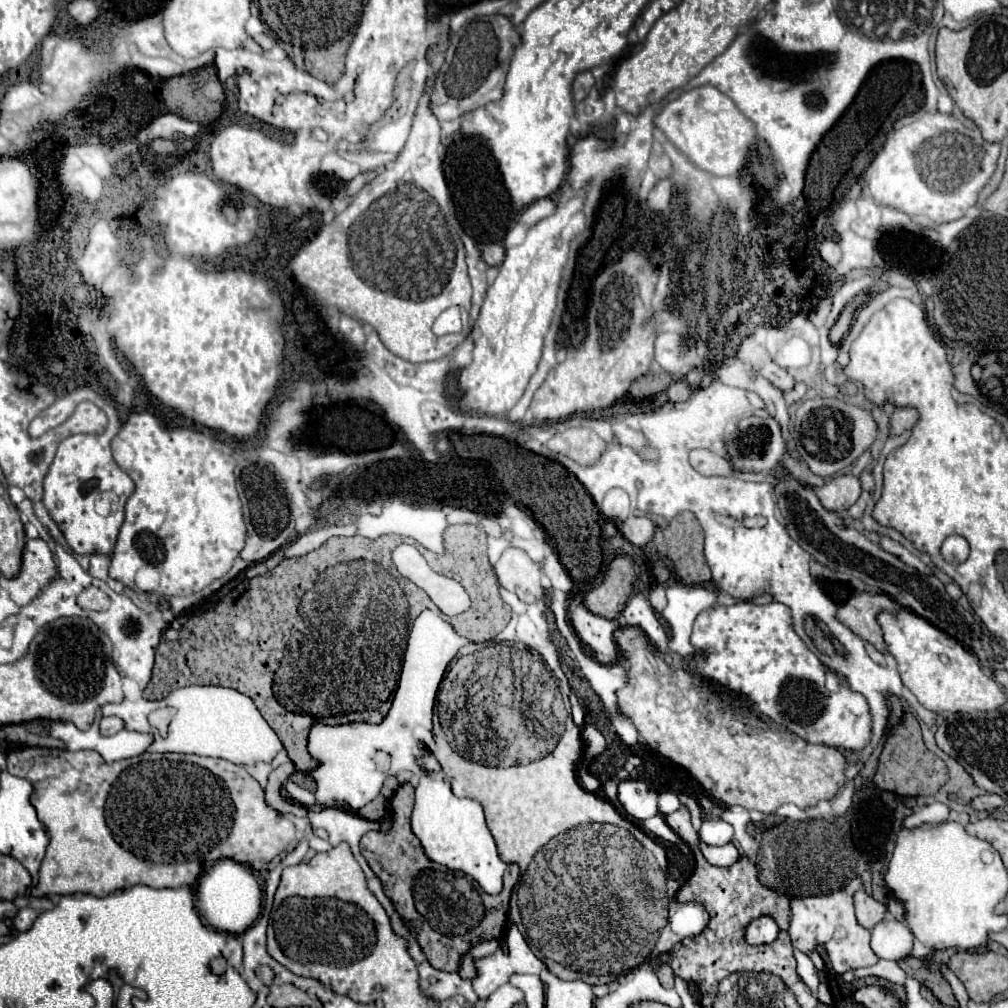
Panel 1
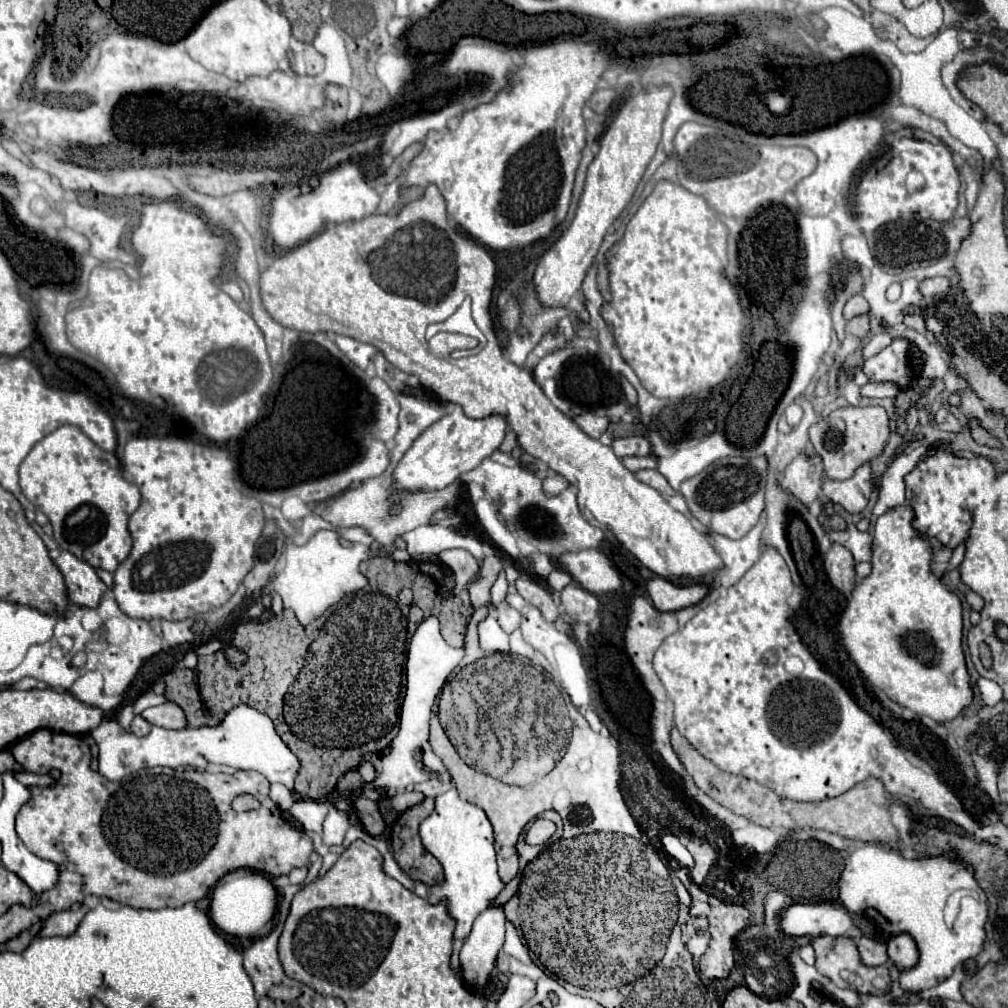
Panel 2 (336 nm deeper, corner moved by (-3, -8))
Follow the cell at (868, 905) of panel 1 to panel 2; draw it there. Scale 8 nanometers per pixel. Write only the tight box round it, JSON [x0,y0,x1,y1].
[858,937,888,967]

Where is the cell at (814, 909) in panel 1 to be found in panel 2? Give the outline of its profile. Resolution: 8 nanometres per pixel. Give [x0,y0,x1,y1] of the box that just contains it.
[810,937,888,995]

